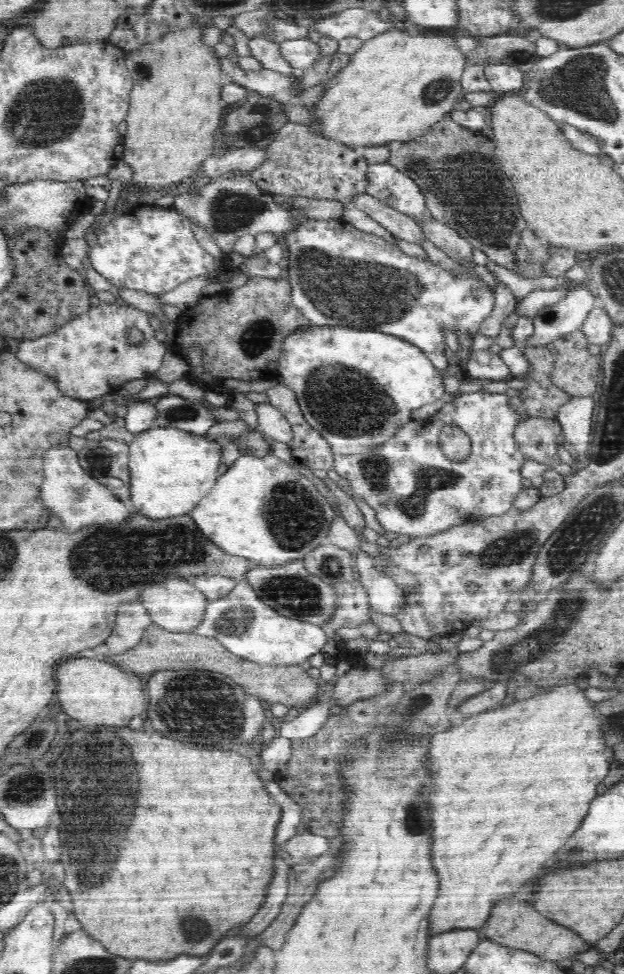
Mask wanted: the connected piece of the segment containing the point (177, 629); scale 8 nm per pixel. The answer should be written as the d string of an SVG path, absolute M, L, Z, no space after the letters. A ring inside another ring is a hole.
M164 580L162 584L154 584L140 594L140 600L146 606L154 624L170 633L192 633L200 626L206 614L206 600L202 593L188 580Z

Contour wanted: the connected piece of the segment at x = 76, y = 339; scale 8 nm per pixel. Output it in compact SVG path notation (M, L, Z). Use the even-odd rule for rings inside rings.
M101 302L56 332L36 340L22 341L15 355L22 363L56 379L64 396L91 403L104 395L116 393L125 382L150 378L162 366L169 345L156 339L156 329L150 323L150 316L149 312L129 305ZM128 328L136 328L144 336L143 340L132 342L126 336Z

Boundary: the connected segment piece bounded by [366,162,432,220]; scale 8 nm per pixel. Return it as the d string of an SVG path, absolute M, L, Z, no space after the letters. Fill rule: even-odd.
M389 162L369 166L366 194L414 220L432 218L420 188Z

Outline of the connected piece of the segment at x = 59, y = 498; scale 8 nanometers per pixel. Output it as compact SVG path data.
M69 446L48 448L44 454L44 476L40 498L50 508L48 513L58 516L61 524L70 532L93 524L122 522L135 512L131 503L120 502L105 486L86 474L79 463L78 454Z

